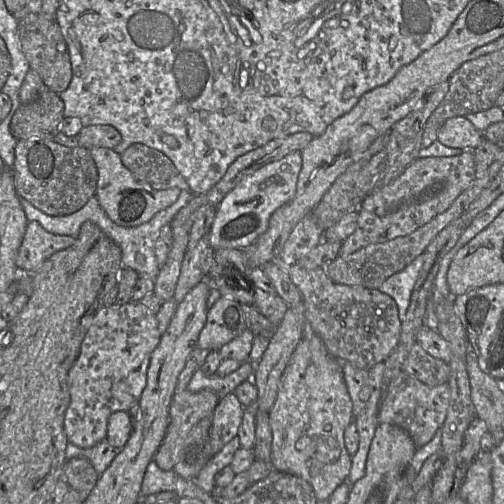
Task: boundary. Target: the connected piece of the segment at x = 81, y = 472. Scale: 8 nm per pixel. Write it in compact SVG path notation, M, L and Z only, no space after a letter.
M75 457L67 460L64 465L63 478L76 490L82 498L86 499L96 486L100 475L92 463L84 457Z

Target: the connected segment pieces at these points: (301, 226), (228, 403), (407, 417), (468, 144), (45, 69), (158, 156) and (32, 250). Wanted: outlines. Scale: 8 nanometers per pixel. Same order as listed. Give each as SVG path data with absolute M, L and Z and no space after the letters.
M312 212L309 213L294 227L282 250L272 261L289 275L301 292L306 321L322 339L328 352L340 361L351 361L360 368L370 369L377 363L384 362L399 342L402 322L399 318L398 306L392 297L379 289L337 284L330 279L325 267L306 268L305 259L308 253L323 241L323 232L317 225Z
M231 392L220 396L212 414L210 448L212 456L218 453L235 436L238 436L244 406Z
M406 371L401 372L388 385L382 400L378 421L398 426L409 433L417 449L426 445L434 437L446 420L451 390L448 383L428 386Z
M465 116L447 119L437 133L437 139L443 145L461 150L473 150L481 142L482 136L483 133Z
M28 13L19 21L19 38L22 50L33 69L41 77L44 85L60 94L72 80L72 65L68 46L56 19L47 19L44 14Z
M134 143L120 157L135 179L149 184L155 190L180 188L190 191L188 183L172 161L155 148Z
M28 221L26 232L16 258L20 273L34 273L54 253L72 246L76 238L55 235L36 221Z

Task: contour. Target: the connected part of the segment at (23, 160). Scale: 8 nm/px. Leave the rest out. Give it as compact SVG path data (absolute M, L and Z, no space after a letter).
M18 140L12 168L18 197L50 216L67 216L79 211L89 199L96 196L98 171L90 150L84 147L66 147L53 140Z

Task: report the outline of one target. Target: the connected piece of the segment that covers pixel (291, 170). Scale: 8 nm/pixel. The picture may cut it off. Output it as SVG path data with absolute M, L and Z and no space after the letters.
M294 151L245 176L216 207L208 233L211 247L244 249L251 245L267 230L272 213L294 197L301 165L301 151Z

